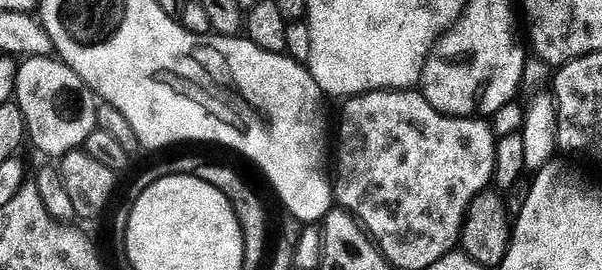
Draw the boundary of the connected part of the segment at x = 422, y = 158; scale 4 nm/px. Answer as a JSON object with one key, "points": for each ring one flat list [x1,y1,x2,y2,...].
{"points":[[383,91,381,93,367,93,357,97,351,97,345,102,342,119,342,129,340,131,340,155,338,165,345,177,351,183,353,189,360,195,372,193,373,197,380,203,390,205,395,211,395,216,412,225,418,233,425,234,426,238,432,239,436,246,442,247,446,251,453,250,459,244,463,226,466,223,467,214,470,212,470,204,473,201,494,201,498,209,506,205,503,196,494,189,486,189,496,177,500,150,498,141,494,138,494,133,490,130,490,125,478,115,451,116,442,112,435,102,428,100,425,92,422,91]]}

